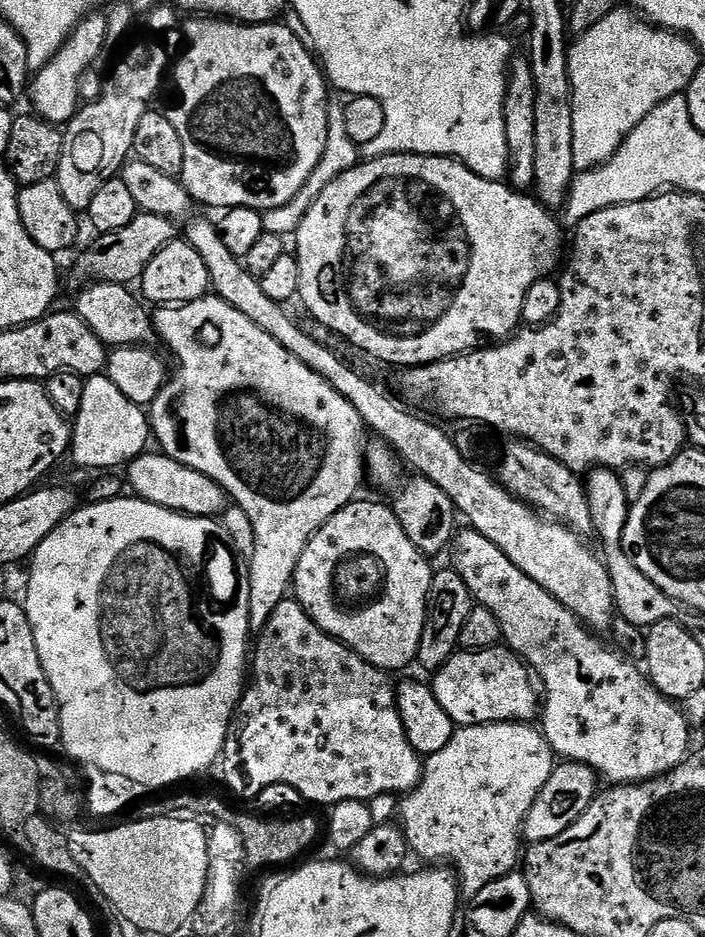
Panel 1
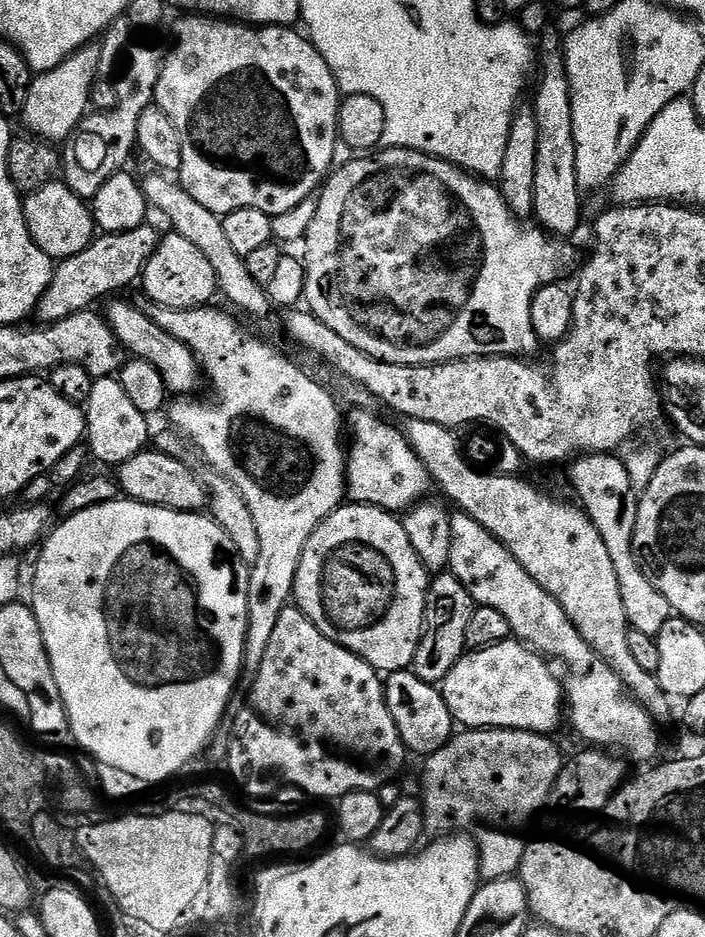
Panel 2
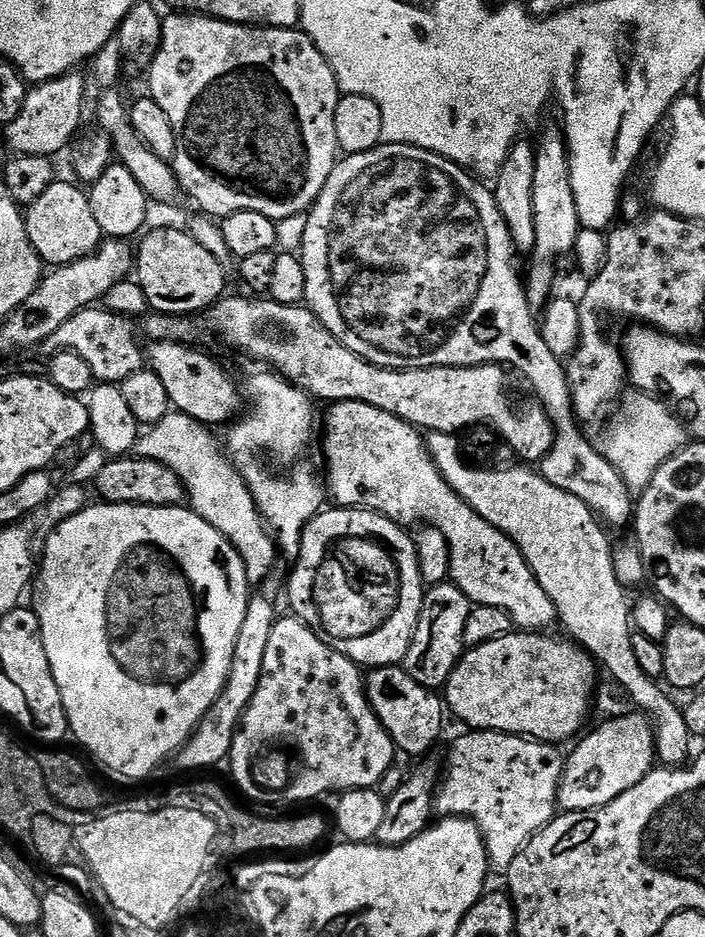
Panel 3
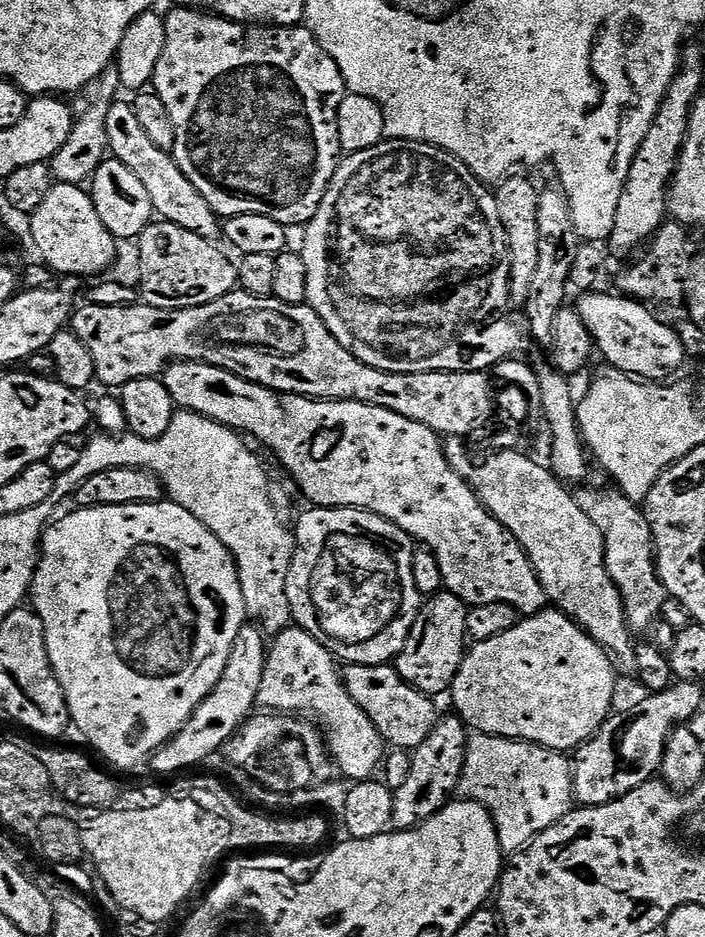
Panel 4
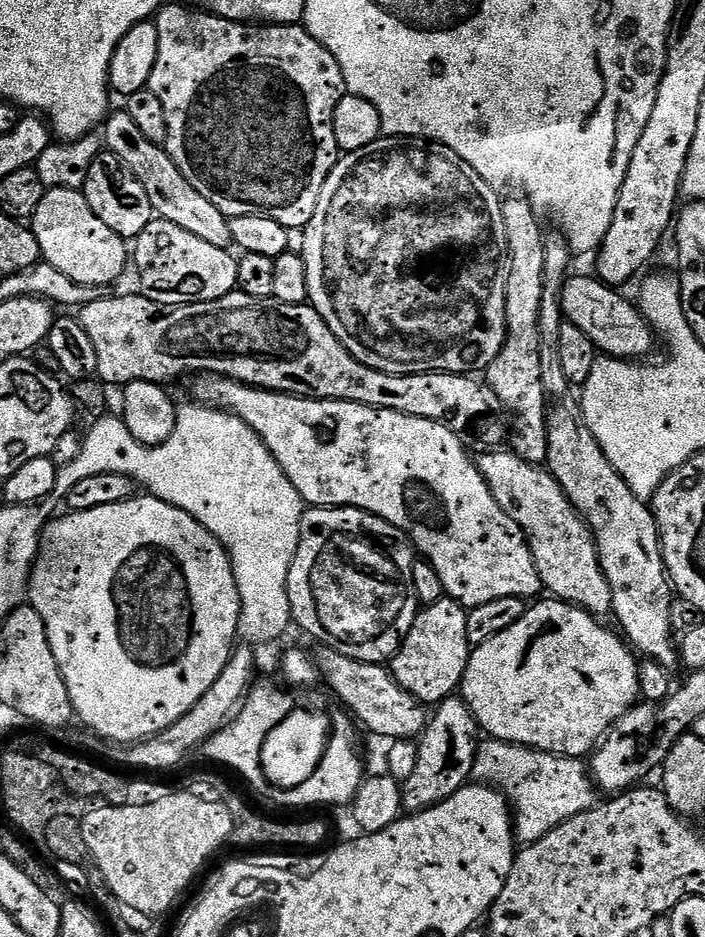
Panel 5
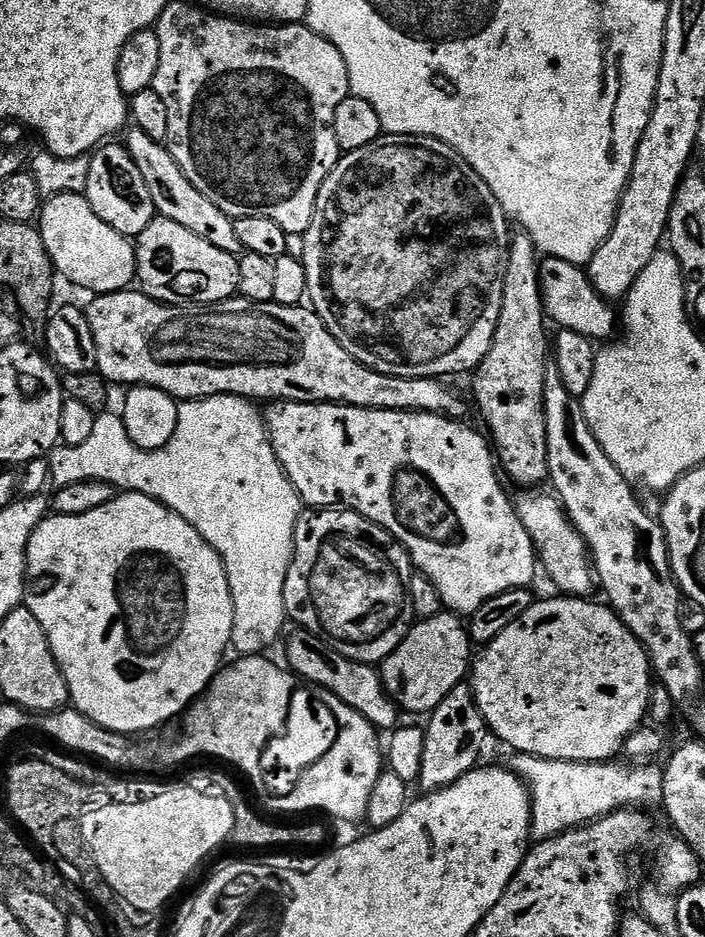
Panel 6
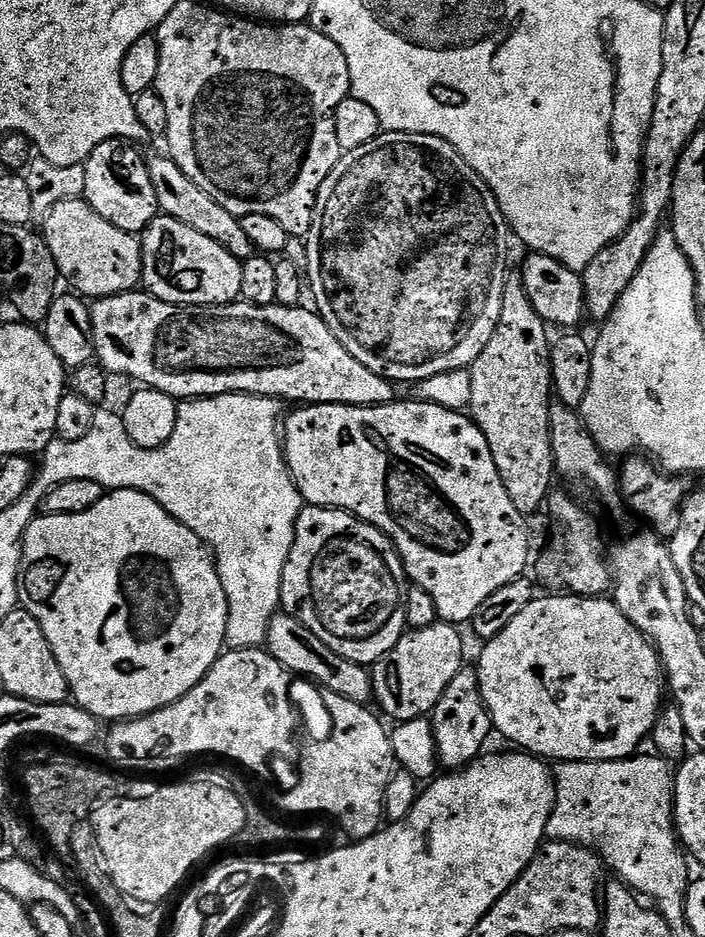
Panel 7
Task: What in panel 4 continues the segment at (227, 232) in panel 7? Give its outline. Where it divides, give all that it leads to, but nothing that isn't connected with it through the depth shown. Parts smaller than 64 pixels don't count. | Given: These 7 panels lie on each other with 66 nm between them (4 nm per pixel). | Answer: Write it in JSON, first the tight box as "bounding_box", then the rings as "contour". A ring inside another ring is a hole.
{"bounding_box":[106,102,221,241],"contour":[[[115,102],[110,106],[106,119],[106,138],[108,139],[107,151],[115,160],[122,162],[122,166],[126,166],[133,172],[138,182],[142,182],[142,186],[146,186],[146,194],[150,194],[152,211],[161,221],[182,226],[182,230],[190,230],[211,241],[215,241],[221,235],[221,217],[217,216],[210,202],[206,202],[206,198],[202,198],[202,194],[194,190],[190,178],[182,174],[172,153],[158,150],[158,146],[150,142],[150,138],[143,132],[142,125],[134,115],[131,103]]]}

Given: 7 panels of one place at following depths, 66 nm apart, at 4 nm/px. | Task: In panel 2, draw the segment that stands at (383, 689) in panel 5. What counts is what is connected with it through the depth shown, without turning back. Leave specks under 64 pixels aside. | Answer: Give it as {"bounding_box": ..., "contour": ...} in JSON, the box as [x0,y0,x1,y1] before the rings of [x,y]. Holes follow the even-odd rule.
{"bounding_box":[384,670,454,758],"contour":[[[410,670],[390,672],[386,676],[384,698],[388,703],[390,714],[394,718],[394,726],[398,726],[398,734],[409,753],[417,752],[420,758],[427,758],[433,756],[438,750],[442,750],[442,746],[446,746],[446,742],[452,739],[454,721],[444,701],[444,693],[437,685],[422,682],[422,678],[418,678]]]}

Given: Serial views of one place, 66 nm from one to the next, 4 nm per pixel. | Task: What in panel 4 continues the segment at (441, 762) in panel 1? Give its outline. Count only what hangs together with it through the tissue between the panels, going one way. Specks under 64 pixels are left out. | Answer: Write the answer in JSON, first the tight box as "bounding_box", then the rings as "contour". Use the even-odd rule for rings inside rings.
{"bounding_box":[458,734,574,854],"contour":[[[472,734],[468,738],[466,762],[458,789],[461,797],[478,802],[494,818],[500,848],[505,854],[515,854],[525,848],[538,834],[557,824],[574,807],[572,790],[573,761],[565,753],[527,744],[525,740],[508,740],[504,736]]]}

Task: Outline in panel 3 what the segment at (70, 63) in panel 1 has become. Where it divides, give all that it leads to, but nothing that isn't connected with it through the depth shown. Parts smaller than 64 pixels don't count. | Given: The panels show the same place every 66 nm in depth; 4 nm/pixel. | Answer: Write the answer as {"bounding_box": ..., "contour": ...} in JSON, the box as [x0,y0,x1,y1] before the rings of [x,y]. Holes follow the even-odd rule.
{"bounding_box":[3,70,84,157],"contour":[[[73,70],[57,80],[47,80],[27,89],[28,97],[18,118],[3,129],[4,140],[17,156],[59,157],[64,147],[71,145],[81,131],[80,119],[84,116],[84,76]]]}

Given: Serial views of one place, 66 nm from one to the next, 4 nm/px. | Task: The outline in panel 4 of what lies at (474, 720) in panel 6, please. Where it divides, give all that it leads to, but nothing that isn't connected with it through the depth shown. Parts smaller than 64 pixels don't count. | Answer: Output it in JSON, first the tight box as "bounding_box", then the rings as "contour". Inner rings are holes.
{"bounding_box":[392,714,470,832],"contour":[[[455,714],[437,719],[434,730],[422,746],[412,752],[412,765],[410,774],[402,786],[394,789],[394,814],[392,815],[392,828],[398,832],[405,832],[417,828],[426,822],[438,810],[442,810],[457,795],[462,770],[466,762],[466,750],[470,732],[463,720]]]}

